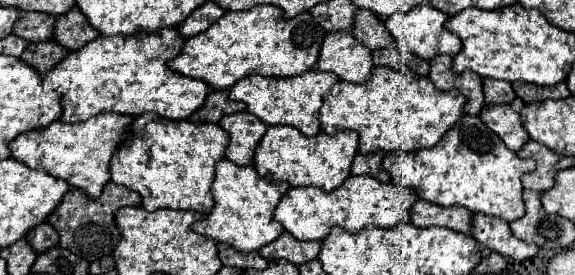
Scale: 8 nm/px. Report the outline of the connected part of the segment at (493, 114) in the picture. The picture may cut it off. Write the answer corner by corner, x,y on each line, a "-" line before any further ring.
515,99
507,105
485,105
479,113
481,121
497,133
511,151
519,151
529,141
527,131
521,127
521,109
523,101

